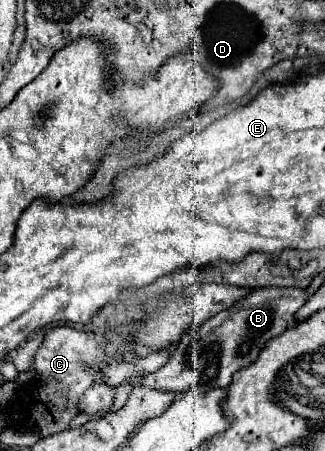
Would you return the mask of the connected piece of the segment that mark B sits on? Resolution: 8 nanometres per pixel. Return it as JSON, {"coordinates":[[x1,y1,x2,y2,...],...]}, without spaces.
{"coordinates":[[295,287,251,289,233,307,221,311,219,315,211,317,197,329,185,333,173,357,169,357,169,361,159,371,143,377,143,383,147,387,171,393,185,393,189,389,195,393,205,393,215,387,227,387,235,371,251,365,261,353,261,349,267,345,267,341,289,327,293,315,305,305,305,301,307,301,305,291]]}

